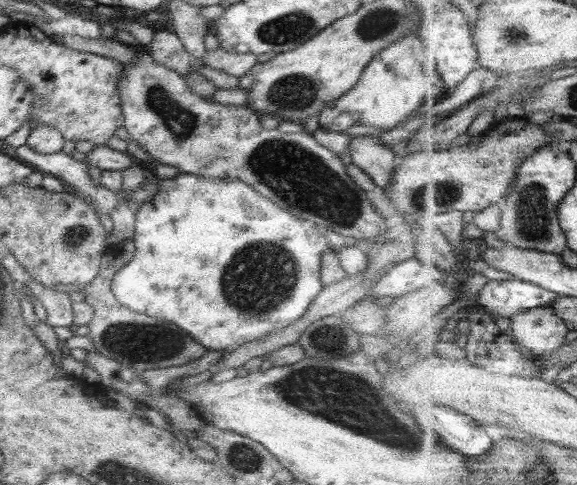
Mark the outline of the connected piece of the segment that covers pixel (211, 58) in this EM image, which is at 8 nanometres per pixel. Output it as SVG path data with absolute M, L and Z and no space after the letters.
M220 48L205 51L200 58L202 65L237 78L258 62L256 56L251 53L230 53Z

